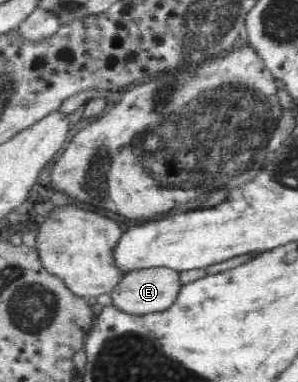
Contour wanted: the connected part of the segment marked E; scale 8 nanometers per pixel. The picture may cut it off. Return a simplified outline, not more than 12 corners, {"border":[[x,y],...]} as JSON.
{"border":[[168,267],[126,273],[113,304],[133,315],[164,312],[183,291]]}

